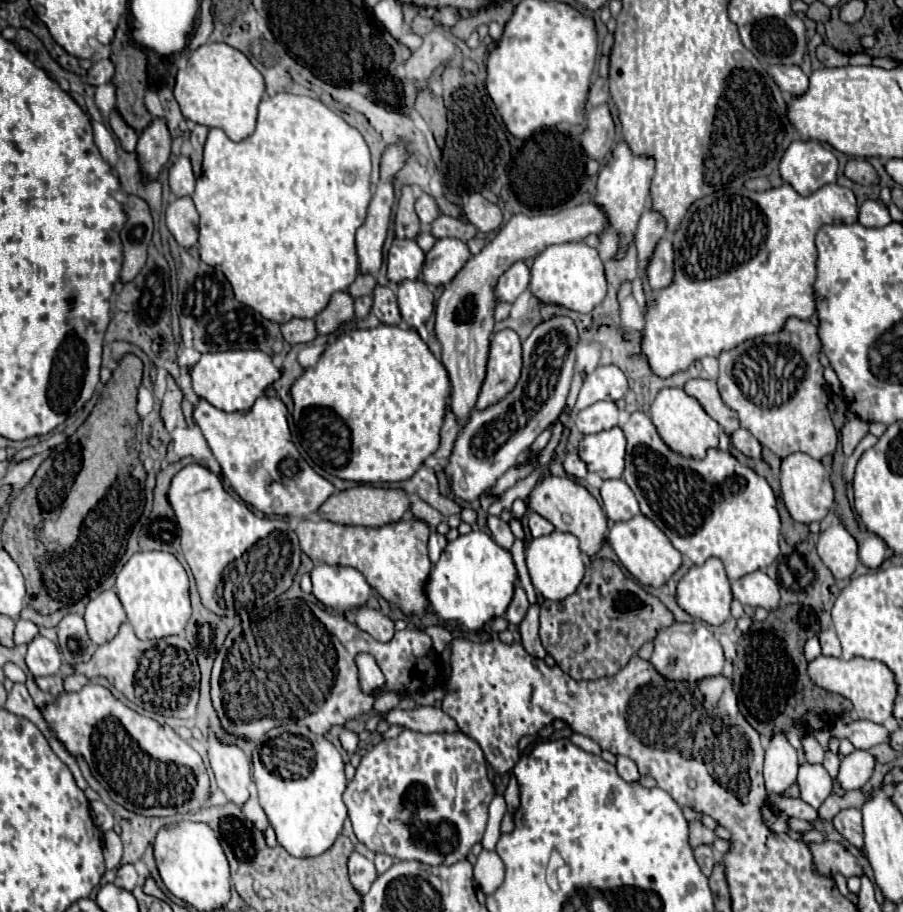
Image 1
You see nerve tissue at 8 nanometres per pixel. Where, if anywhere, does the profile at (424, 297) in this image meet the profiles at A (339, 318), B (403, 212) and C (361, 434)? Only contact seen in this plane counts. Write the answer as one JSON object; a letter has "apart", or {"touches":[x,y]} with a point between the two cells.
{"A":"apart","B":"apart","C":{"touches":[408,327]}}

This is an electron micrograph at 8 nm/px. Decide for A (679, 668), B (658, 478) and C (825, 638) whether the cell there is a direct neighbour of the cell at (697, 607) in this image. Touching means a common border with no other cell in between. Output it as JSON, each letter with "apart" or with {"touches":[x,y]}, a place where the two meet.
{"A":{"touches":[703,623]},"B":{"touches":[720,561]},"C":"apart"}

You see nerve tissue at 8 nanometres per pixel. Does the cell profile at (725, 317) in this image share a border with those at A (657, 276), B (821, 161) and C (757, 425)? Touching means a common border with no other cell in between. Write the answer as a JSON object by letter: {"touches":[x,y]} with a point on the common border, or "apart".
{"A":{"touches":[673,266]},"B":{"touches":[811,193]},"C":{"touches":[764,335]}}

